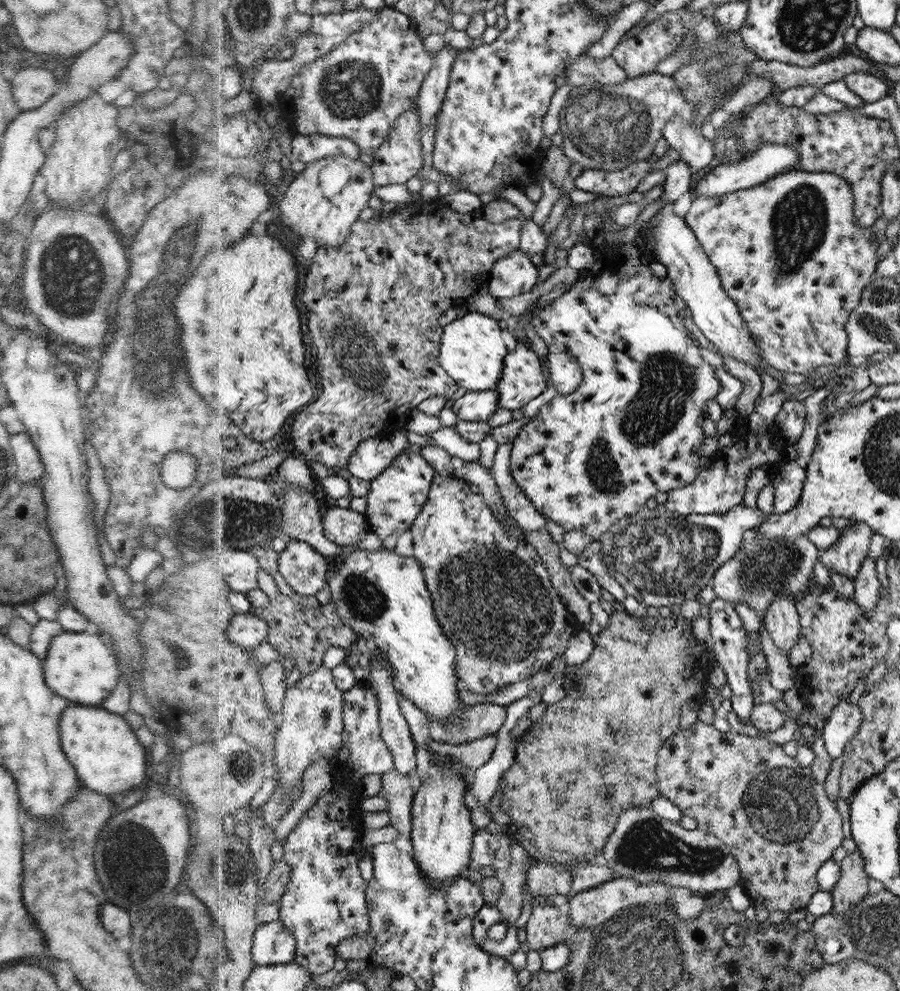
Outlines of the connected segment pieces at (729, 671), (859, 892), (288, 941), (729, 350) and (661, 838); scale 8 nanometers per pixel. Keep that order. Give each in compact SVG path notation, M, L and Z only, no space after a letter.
M716 597L709 605L710 614L710 634L712 635L712 651L715 654L717 666L724 670L727 682L732 690L731 705L741 721L750 723L754 708L754 695L749 684L747 669L750 666L748 654L748 637L743 627L740 615L730 602Z
M858 849L840 862L841 875L838 883L831 891L834 906L832 913L846 913L852 905L857 905L869 892L869 876L865 871L865 862L862 853Z
M274 920L259 926L253 957L258 965L283 965L297 959L297 936L284 921Z
M668 201L666 205L662 205L653 217L652 236L643 231L639 237L640 241L643 241L642 244L647 245L648 250L656 254L660 264L668 269L667 278L672 282L672 290L688 305L694 324L722 355L746 361L758 374L766 372L764 367L760 366L763 358L757 348L757 341L753 340L752 333L749 332L749 326L742 318L736 302L721 285L720 274L709 260L709 255L697 239L696 233L684 217L674 213L674 202Z
M651 807L630 808L620 814L614 832L603 846L601 859L616 877L634 879L641 884L663 883L669 885L670 890L689 889L690 893L698 895L727 891L740 884L741 880L736 857L719 837L701 829L685 830L679 823L659 817Z

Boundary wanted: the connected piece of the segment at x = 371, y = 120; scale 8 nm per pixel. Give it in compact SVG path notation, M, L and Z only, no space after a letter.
M388 6L372 23L366 23L362 29L352 33L332 53L302 67L290 88L278 98L282 117L293 125L297 134L350 138L362 146L362 152L376 156L393 134L398 119L421 98L424 83L436 62L435 53L424 48L422 36L418 38L416 22L412 19L410 17L408 32L408 15Z

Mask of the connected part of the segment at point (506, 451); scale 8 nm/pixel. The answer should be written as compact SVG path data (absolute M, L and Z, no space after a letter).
M513 442L500 444L495 452L491 476L498 485L503 505L508 515L518 522L523 532L546 528L547 518L542 516L532 501L528 499L524 489L516 483L510 473L510 454Z

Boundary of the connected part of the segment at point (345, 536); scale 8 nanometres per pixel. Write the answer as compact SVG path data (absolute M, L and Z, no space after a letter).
M335 506L328 509L325 515L325 533L327 537L340 546L352 546L358 549L358 543L368 539L372 531L369 517L366 513Z

